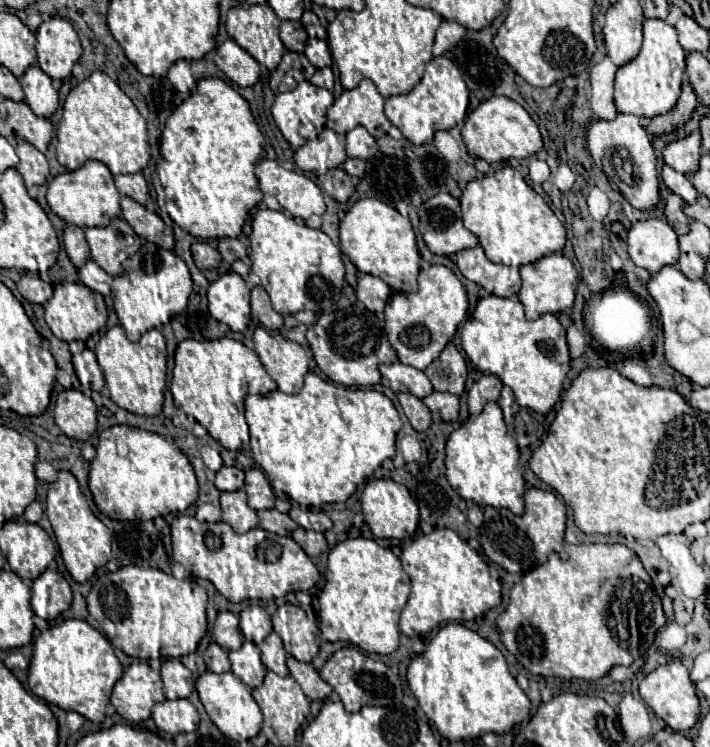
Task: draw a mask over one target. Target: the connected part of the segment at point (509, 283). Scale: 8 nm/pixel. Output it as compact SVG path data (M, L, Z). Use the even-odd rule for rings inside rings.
M481 246L457 252L455 264L467 280L483 286L489 294L501 298L515 298L521 288L519 270L513 266L491 262Z

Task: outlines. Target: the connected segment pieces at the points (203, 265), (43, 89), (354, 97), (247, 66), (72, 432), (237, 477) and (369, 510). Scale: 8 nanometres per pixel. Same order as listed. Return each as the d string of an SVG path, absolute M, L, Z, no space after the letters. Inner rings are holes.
M195 242L191 246L191 252L199 270L217 268L221 264L221 254L215 248L211 248L207 242Z
M37 64L29 66L25 74L19 78L19 82L25 92L25 102L37 116L49 118L57 110L59 94L53 88L51 78Z
M361 80L357 88L343 90L327 112L327 128L337 134L347 134L355 126L365 126L373 138L381 138L389 132L391 122L383 114L385 98L377 92L371 80Z
M231 38L215 50L213 60L225 72L225 76L241 88L253 86L259 78L259 62Z
M69 388L55 402L55 424L73 440L87 440L97 430L97 406L83 392Z
M223 466L219 472L217 472L217 478L215 478L215 486L225 492L233 492L233 490L239 490L243 488L243 470L239 466Z
M371 478L365 484L363 496L361 496L361 506L363 506L363 514L365 514L365 522L369 524L371 532L377 538L409 538L417 532L419 526L419 508L415 504L415 500L411 498L409 490L403 484L397 484L393 480L377 480Z

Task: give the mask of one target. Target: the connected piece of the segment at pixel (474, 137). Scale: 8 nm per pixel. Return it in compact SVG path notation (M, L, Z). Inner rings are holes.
M491 96L489 100L481 102L465 118L461 136L463 136L463 142L469 150L469 154L475 158L483 158L489 164L503 162L509 158L519 158L519 160L529 158L543 148L543 140L541 140L539 128L533 122L533 118L527 114L527 110L523 106L519 106L517 102L513 102L507 96Z

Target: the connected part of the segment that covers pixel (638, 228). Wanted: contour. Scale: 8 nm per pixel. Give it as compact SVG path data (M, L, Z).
M667 220L635 222L627 234L629 256L651 276L663 266L673 266L679 260L679 242Z

